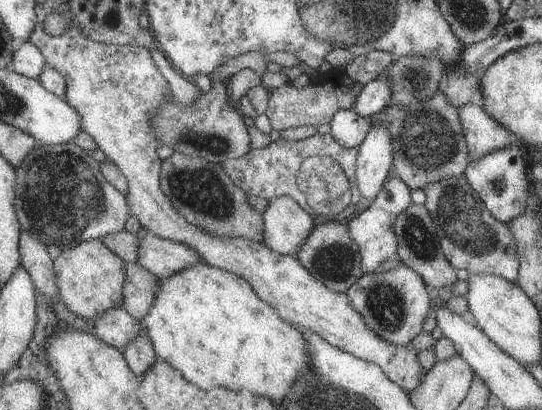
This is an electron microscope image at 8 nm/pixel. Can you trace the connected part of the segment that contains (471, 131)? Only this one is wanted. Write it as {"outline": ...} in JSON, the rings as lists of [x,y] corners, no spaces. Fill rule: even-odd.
{"outline":[[[466,104],[457,109],[470,161],[515,144],[512,134],[479,105]]]}

